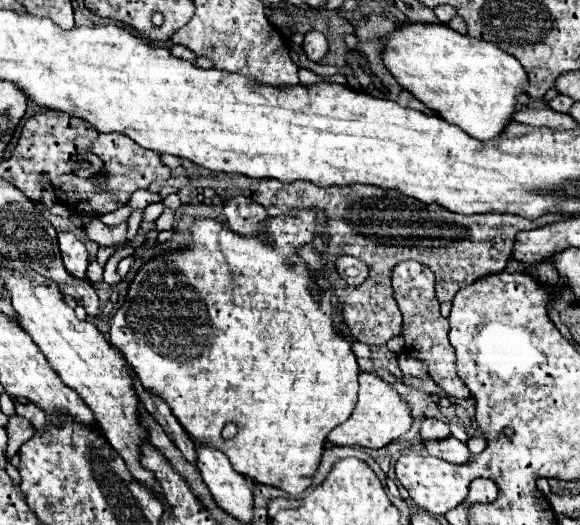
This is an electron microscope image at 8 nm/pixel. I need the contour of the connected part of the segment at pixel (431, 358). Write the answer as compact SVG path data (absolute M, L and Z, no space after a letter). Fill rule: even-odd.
M404 261L392 269L392 289L398 309L402 311L402 337L406 341L404 351L416 359L422 359L428 365L430 377L456 399L470 397L468 387L460 381L454 369L454 349L448 341L448 319L440 315L440 301L434 293L434 273L416 261Z

